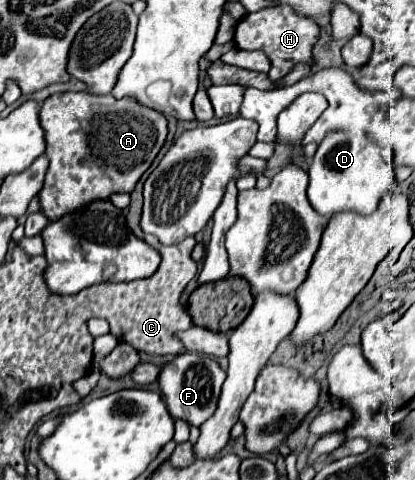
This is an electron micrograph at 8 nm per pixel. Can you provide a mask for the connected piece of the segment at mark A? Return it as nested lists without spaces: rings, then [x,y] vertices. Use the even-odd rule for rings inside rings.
[[[64,91],[50,95],[40,109],[40,125],[44,129],[46,157],[50,161],[44,189],[40,191],[42,211],[50,221],[74,211],[94,199],[108,199],[114,191],[130,193],[142,173],[152,165],[160,147],[166,141],[166,119],[158,111],[138,105],[130,97],[116,99],[112,95],[92,95],[86,91]]]

